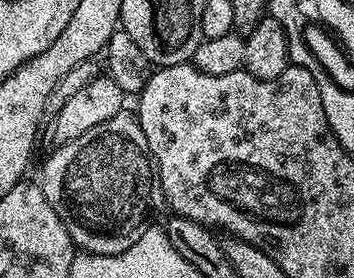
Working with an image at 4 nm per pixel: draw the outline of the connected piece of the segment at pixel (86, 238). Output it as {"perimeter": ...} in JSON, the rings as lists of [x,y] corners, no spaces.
{"perimeter":[[[122,111],[107,119],[107,123],[91,127],[91,131],[79,135],[79,139],[60,144],[41,169],[39,184],[47,203],[51,203],[51,207],[55,207],[55,215],[63,219],[74,246],[87,253],[119,255],[127,251],[127,247],[139,243],[139,235],[143,235],[143,231],[154,228],[156,221],[153,220],[165,205],[157,160],[151,155],[151,147],[147,147],[147,135],[143,135],[136,116],[129,114],[128,117],[127,114]]]}

